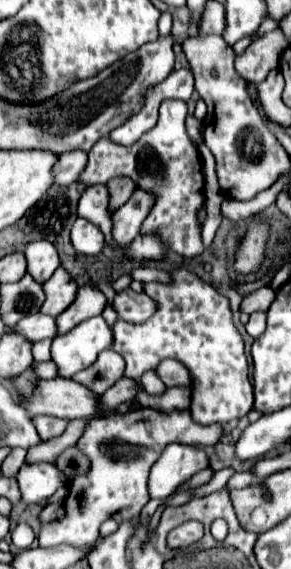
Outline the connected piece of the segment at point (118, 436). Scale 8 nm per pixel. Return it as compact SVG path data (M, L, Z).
M138 408L136 412L114 414L104 420L94 420L78 440L82 452L90 456L90 476L78 476L78 480L74 480L74 484L68 486L66 516L62 520L42 524L38 534L40 546L84 546L96 542L98 528L104 520L114 518L120 524L124 520L138 516L140 510L148 504L148 472L162 454L162 448L166 448L166 444L216 444L220 436L222 430L218 424L194 424L188 412L178 410L166 414L154 408Z

